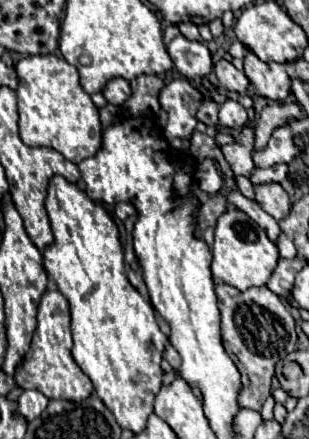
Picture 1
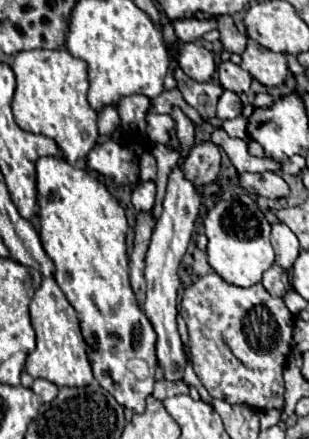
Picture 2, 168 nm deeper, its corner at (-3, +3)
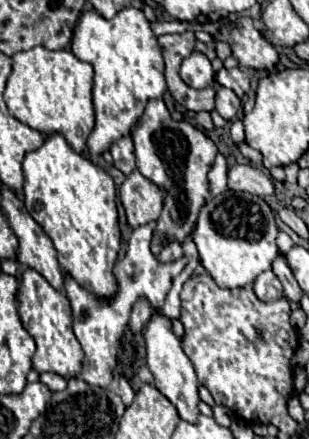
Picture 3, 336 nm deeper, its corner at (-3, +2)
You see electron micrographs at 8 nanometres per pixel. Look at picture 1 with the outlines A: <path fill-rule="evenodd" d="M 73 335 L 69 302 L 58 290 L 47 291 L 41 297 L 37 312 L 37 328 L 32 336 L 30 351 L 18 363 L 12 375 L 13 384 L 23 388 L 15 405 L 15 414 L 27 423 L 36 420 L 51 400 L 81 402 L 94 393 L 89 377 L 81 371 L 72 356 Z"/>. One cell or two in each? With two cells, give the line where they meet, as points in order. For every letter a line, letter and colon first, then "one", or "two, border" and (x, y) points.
A: two, border (24, 389), (37, 389), (50, 400)

